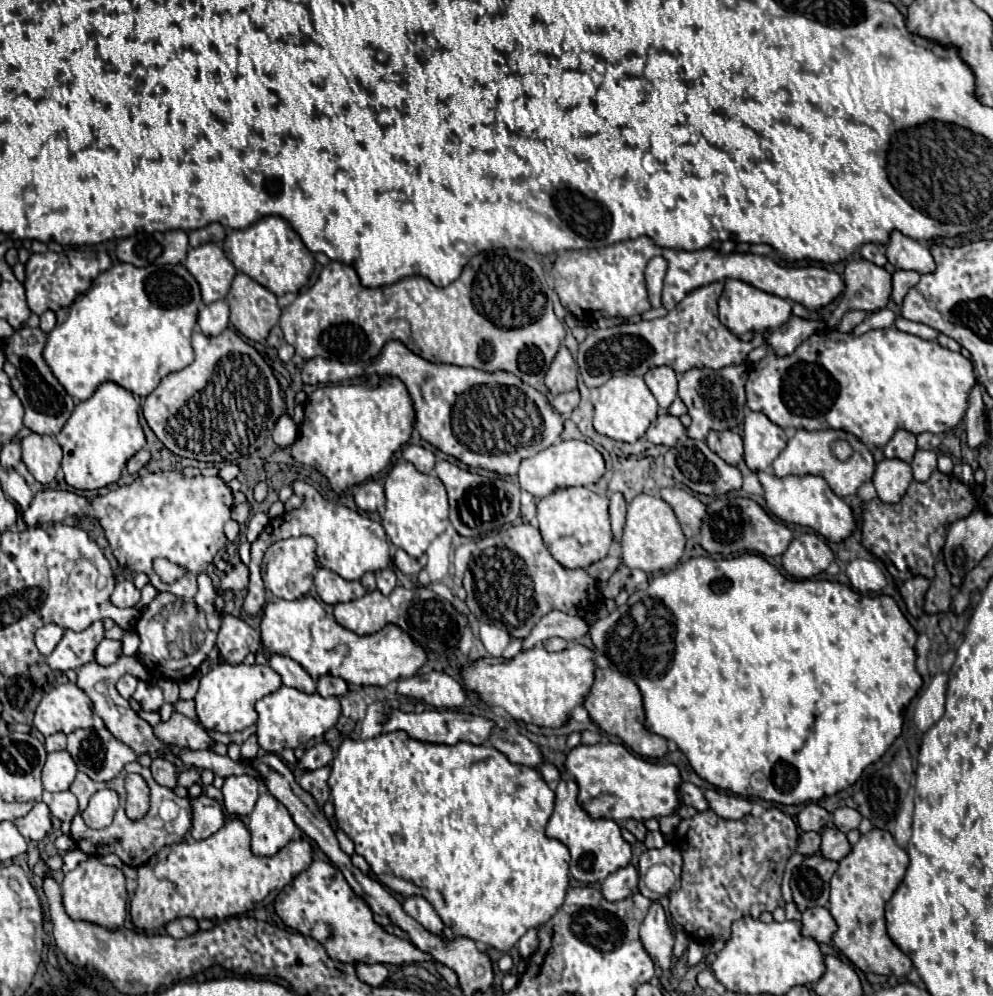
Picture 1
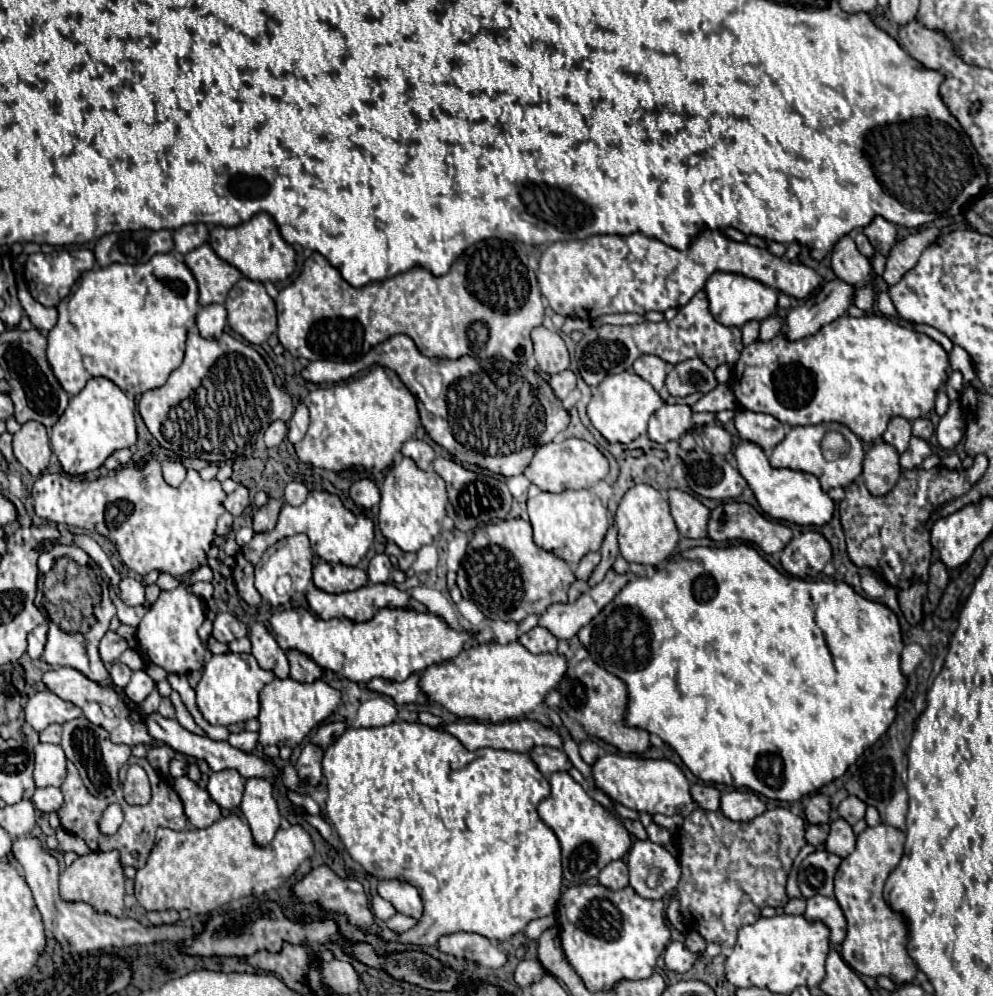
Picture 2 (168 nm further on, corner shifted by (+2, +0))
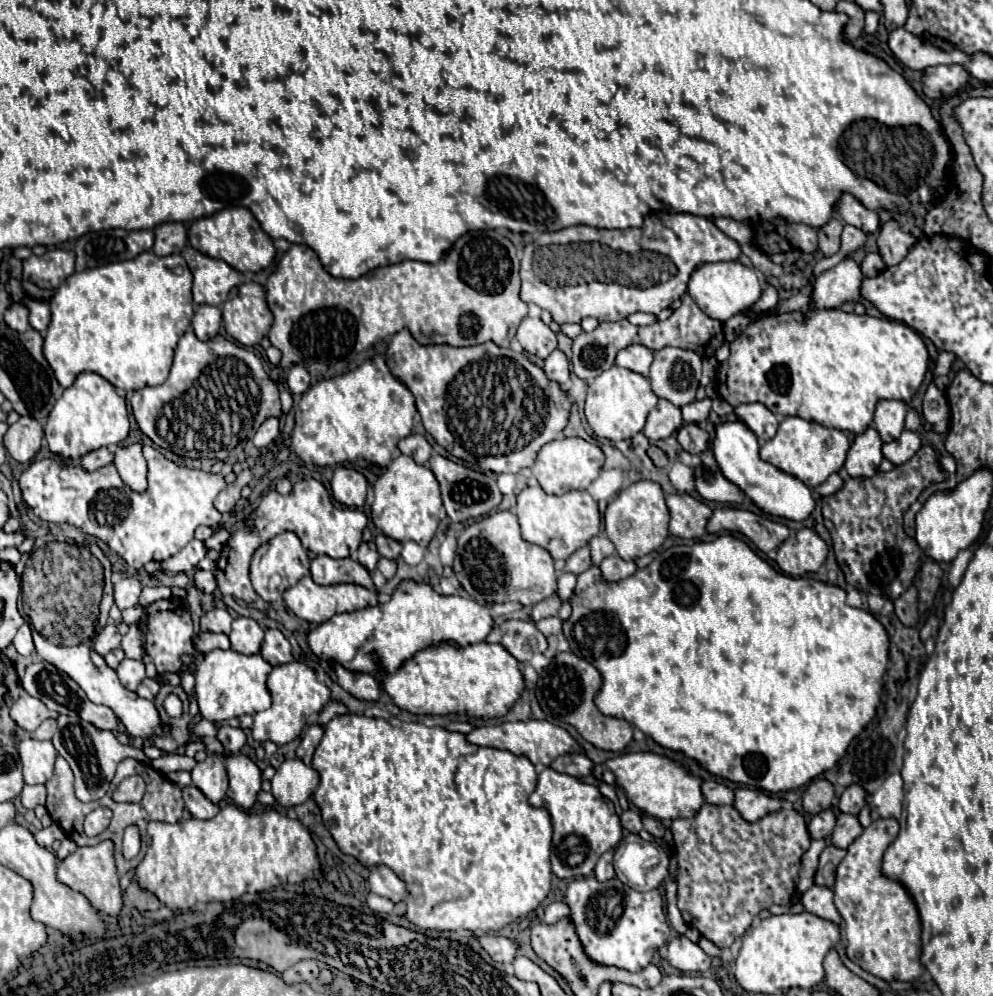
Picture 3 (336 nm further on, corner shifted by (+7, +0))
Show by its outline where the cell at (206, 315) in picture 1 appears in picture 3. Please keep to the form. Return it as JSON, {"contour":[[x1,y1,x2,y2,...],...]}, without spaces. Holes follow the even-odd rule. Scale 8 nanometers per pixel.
{"contour":[[198,305,194,319,192,319,192,329,200,341,208,341,218,335,222,323,222,311,214,305]]}

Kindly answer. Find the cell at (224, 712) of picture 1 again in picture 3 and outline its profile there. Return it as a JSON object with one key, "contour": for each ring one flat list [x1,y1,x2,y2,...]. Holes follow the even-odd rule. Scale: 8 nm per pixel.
{"contour":[[214,649,212,653,204,655,194,673,200,715,208,721,224,721,268,709,272,703,270,691,266,687,266,677,270,671,272,667,260,655,242,655,232,649]]}

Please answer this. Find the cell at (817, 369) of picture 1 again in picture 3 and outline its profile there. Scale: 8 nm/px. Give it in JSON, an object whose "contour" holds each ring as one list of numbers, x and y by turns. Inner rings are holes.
{"contour":[[810,309,810,311,790,311,790,313,762,313,760,317,756,317,732,343,730,343,730,357,726,361,722,361,718,365,718,395,728,401,732,407,738,407,742,403,762,403,766,405,772,413,780,415,780,417,788,417,788,415,798,415,804,417,808,421,820,423,824,427,834,427,840,431,848,431,848,433,862,433,864,425,872,423,872,413,876,407,876,401,880,399,900,399,900,401,910,401,912,395,918,391,920,383,924,381,924,375,928,371,928,351,924,341,920,339,920,335,910,329,908,325,902,325,898,321,892,319,878,319,878,317,870,317,870,315,856,315,856,313,844,313,840,309]]}

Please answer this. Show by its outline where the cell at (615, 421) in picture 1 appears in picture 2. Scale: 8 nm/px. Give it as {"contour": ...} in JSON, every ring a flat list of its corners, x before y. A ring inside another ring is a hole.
{"contour":[[625,371,619,375,609,375,605,377,605,381,601,381,601,385,597,387,597,393,587,405,587,415,593,427,609,443,631,443,637,437,647,433,647,421,661,405,663,405,663,399,647,381,643,381,635,373]]}

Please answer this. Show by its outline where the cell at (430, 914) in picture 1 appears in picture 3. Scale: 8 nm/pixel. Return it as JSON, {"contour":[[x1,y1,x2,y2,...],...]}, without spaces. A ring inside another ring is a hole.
{"contour":[[374,865,370,867,370,875,368,875,368,887,372,893,388,897,390,901,398,903,406,897,406,885,404,881,398,879,398,875,386,867,386,865]]}

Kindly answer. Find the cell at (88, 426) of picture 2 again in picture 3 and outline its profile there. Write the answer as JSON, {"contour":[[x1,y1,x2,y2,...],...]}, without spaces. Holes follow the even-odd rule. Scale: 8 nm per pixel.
{"contour":[[80,373,76,381,64,389,48,415,44,435,52,453,66,459,80,459,84,453,108,445,120,445,130,431,126,401,98,373]]}

